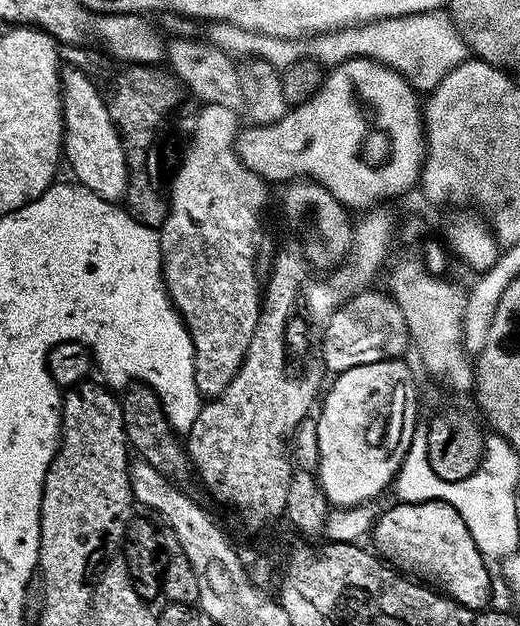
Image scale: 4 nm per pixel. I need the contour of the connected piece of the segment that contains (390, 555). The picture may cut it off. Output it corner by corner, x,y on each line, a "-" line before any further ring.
398,501
394,505
382,518
380,515
374,521
372,549
389,566
440,588
460,606
486,609
493,594
493,578
485,567
487,559
471,538
459,512
443,501

